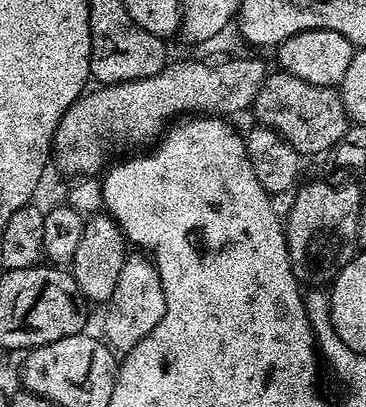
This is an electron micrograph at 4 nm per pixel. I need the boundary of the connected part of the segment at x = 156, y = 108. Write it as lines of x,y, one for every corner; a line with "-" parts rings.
245,56
242,60
221,60
213,65
204,64
201,60
177,60
174,64
173,61
166,63
165,68
151,78
94,87
94,92
86,91
63,114
53,135
52,163
55,168
57,164
58,170
66,172
70,178
96,177
106,167
105,151
109,148
109,139
122,140
125,144
148,145
164,133
170,122
186,114
233,118
236,112
244,108
245,111
252,109
259,86
263,86
266,75
264,62
253,56

